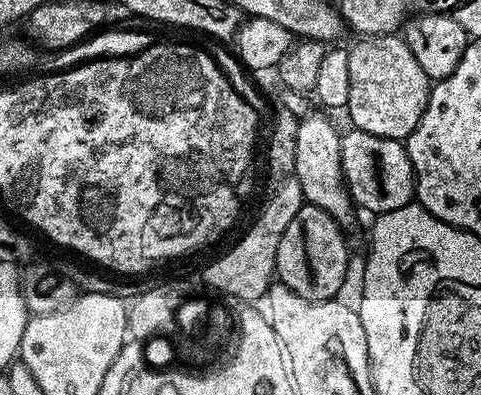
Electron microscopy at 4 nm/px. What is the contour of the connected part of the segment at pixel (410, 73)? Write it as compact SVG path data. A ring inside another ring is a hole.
M370 36L356 41L348 50L348 74L351 89L345 106L351 124L357 131L376 134L389 140L405 141L419 125L427 108L432 81L424 73L420 62L412 58L406 40L393 36Z

